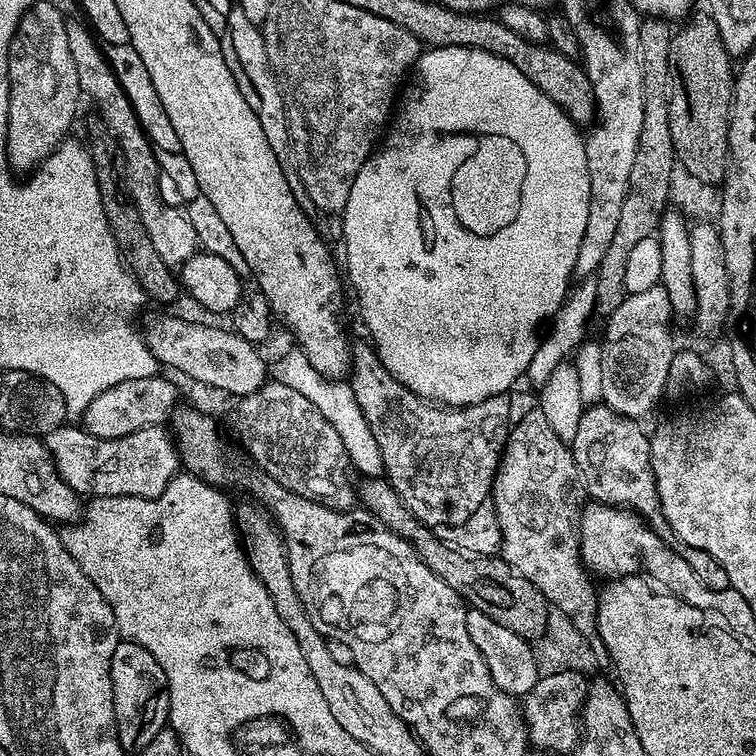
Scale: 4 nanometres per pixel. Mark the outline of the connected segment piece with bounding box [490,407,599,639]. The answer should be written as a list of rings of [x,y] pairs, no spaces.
[[[539,407],[513,425],[490,497],[501,528],[501,559],[533,582],[550,606],[572,617],[582,636],[593,639],[597,632],[599,597],[582,567],[581,488],[571,447],[558,438]]]

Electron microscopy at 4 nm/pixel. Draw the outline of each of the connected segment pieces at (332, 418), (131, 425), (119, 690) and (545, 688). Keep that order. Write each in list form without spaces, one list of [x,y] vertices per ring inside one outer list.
[[[293,350],[292,352],[286,354],[285,357],[282,357],[277,361],[272,362],[270,364],[270,376],[273,381],[276,381],[278,383],[285,383],[286,386],[290,386],[291,389],[298,390],[299,394],[302,394],[303,397],[307,399],[307,401],[312,402],[314,406],[318,408],[318,412],[322,414],[323,418],[326,418],[326,420],[330,422],[332,426],[334,426],[334,429],[337,430],[338,435],[342,440],[342,444],[345,446],[346,454],[348,455],[348,459],[350,461],[351,467],[355,469],[356,472],[357,470],[360,471],[361,473],[359,475],[361,477],[367,478],[369,476],[378,476],[378,477],[384,476],[384,463],[382,462],[382,450],[378,450],[378,442],[374,440],[374,434],[370,430],[370,426],[366,422],[366,418],[362,414],[362,410],[358,406],[358,402],[354,398],[354,390],[352,389],[351,383],[345,382],[344,380],[329,380],[328,377],[320,373],[319,370],[316,369],[315,366],[311,364],[310,358],[308,358],[304,352],[299,350]]]
[[[163,374],[130,378],[126,382],[118,382],[118,386],[110,386],[110,390],[102,390],[102,394],[86,406],[82,427],[84,431],[94,434],[94,438],[122,438],[126,434],[134,434],[134,430],[163,425],[177,406],[176,388]]]
[[[121,639],[114,650],[110,662],[110,678],[114,686],[114,714],[116,715],[116,732],[120,735],[120,744],[126,750],[141,750],[154,740],[154,736],[162,731],[168,721],[168,679],[158,666],[158,658],[146,650],[146,646],[138,646],[133,640]]]
[[[558,672],[549,676],[540,676],[534,690],[522,697],[522,721],[527,729],[528,743],[533,749],[541,748],[544,752],[571,753],[580,742],[580,710],[588,693],[589,681],[578,672]]]

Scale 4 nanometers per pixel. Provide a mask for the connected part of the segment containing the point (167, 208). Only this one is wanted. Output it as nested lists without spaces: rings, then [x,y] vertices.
[[[66,19],[66,43],[69,44],[70,54],[74,57],[74,67],[78,69],[81,93],[87,99],[88,96],[92,99],[92,104],[96,107],[95,115],[107,126],[114,142],[118,142],[118,150],[124,159],[124,185],[128,197],[132,199],[142,217],[142,226],[146,226],[146,234],[150,234],[150,242],[154,242],[162,262],[166,262],[173,270],[179,269],[180,265],[185,264],[198,251],[198,243],[186,212],[167,204],[160,193],[162,175],[156,161],[157,150],[139,124],[134,107],[119,85],[118,78],[112,73],[105,49],[98,43],[92,28],[83,19]]]

